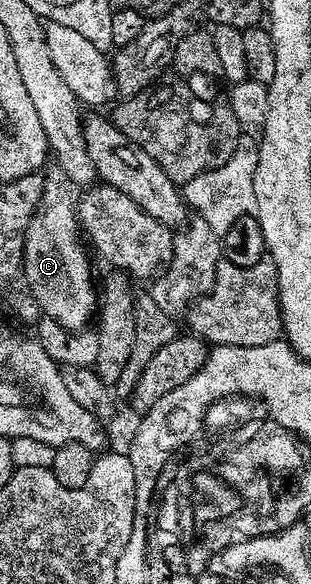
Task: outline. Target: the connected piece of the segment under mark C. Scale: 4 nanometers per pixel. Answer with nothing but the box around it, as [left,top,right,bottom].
[24,166,98,333]

